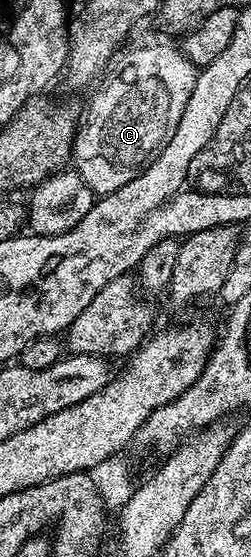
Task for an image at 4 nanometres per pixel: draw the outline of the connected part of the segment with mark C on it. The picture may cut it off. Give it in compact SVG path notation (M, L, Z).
M147 45L144 49L139 49L127 61L127 66L120 71L116 77L111 77L95 94L91 97L87 109L85 105L85 116L82 118L78 133L75 134L75 147L73 150L74 160L87 161L87 169L85 168L85 180L96 194L112 193L121 187L125 187L125 183L129 183L133 179L137 179L137 175L141 175L144 168L157 160L161 155L161 151L165 151L165 147L169 139L173 139L173 135L177 131L177 127L181 123L181 115L185 115L185 107L189 103L189 99L193 95L193 87L195 86L195 78L197 76L197 67L192 63L190 58L186 57L182 48L171 45Z

